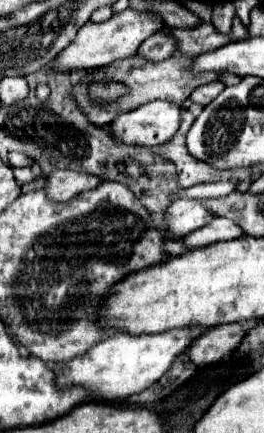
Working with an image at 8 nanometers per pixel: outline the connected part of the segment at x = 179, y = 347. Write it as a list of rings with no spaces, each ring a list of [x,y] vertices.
[[[178,327],[164,333],[142,335],[116,331],[100,341],[100,345],[88,349],[88,353],[74,357],[72,363],[66,363],[64,371],[56,377],[60,377],[60,385],[88,385],[88,389],[100,389],[104,397],[130,397],[156,383],[170,369],[170,365],[188,351],[198,333],[198,327]]]

